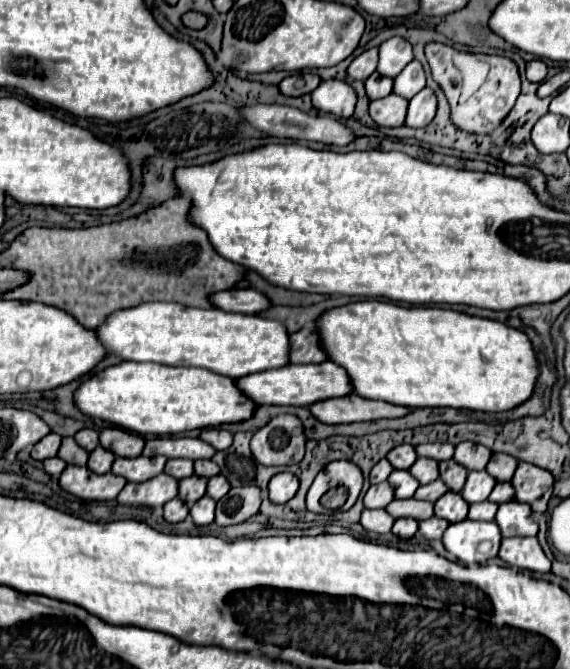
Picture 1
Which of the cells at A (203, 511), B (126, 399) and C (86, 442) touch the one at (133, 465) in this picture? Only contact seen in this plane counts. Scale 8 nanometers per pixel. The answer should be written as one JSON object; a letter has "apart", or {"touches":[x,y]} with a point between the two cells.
{"A":"apart","B":"apart","C":"apart"}

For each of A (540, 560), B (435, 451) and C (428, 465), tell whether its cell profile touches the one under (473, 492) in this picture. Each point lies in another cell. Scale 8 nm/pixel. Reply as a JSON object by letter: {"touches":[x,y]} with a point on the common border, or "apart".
{"A":"apart","B":"apart","C":"apart"}

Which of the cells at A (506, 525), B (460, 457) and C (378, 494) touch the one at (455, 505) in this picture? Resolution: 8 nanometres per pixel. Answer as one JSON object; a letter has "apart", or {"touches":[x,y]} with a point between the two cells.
{"A":"apart","B":"apart","C":"apart"}

